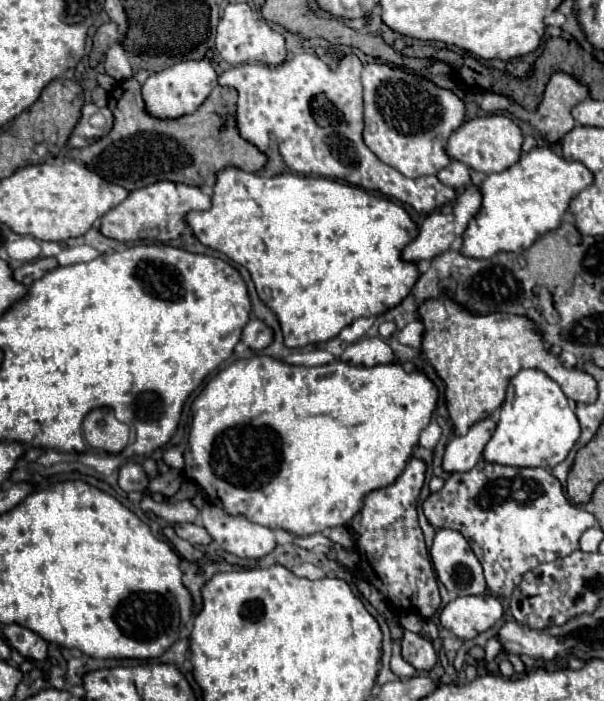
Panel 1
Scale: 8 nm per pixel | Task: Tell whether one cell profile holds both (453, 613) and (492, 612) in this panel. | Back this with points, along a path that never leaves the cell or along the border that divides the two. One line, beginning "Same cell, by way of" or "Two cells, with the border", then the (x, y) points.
Same cell, by way of (473, 607)

